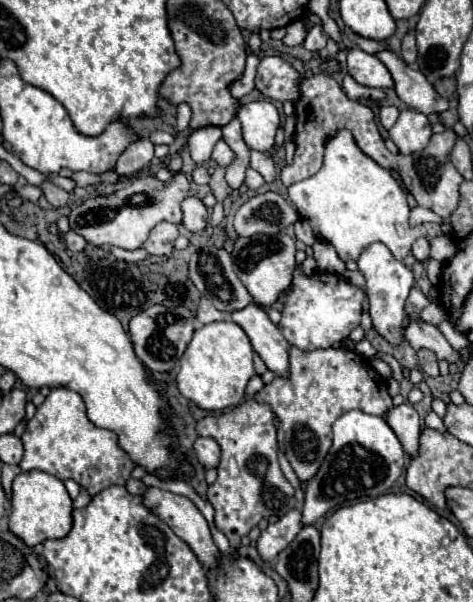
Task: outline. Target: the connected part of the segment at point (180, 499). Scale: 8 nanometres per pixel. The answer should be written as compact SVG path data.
M148 488L148 492L142 498L148 508L154 508L154 512L158 512L158 516L174 530L176 536L180 536L182 540L186 540L186 544L190 544L190 548L194 550L194 554L198 556L198 560L202 562L202 566L206 570L214 570L220 566L220 550L212 540L210 526L208 526L206 518L202 516L202 512L194 506L192 500L188 500L186 496L178 496L178 494L160 490L160 488Z

